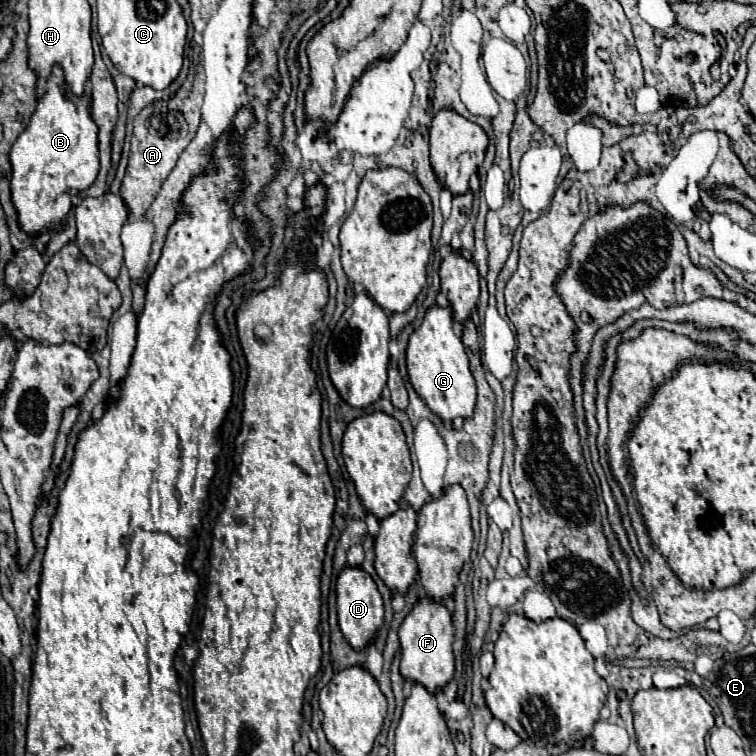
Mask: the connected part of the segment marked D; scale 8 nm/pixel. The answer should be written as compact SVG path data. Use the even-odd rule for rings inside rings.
M346 567L338 577L336 593L338 593L336 605L338 605L340 631L354 651L362 651L376 639L384 623L384 607L382 607L382 597L378 593L378 587L366 571L358 567Z

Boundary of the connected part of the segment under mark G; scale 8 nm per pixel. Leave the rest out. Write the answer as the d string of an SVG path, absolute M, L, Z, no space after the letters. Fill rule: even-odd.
M450 307L428 309L420 329L416 329L410 335L406 349L406 363L408 363L408 379L414 391L436 417L440 417L442 421L472 417L476 403L476 383L470 373L464 345L454 333Z

